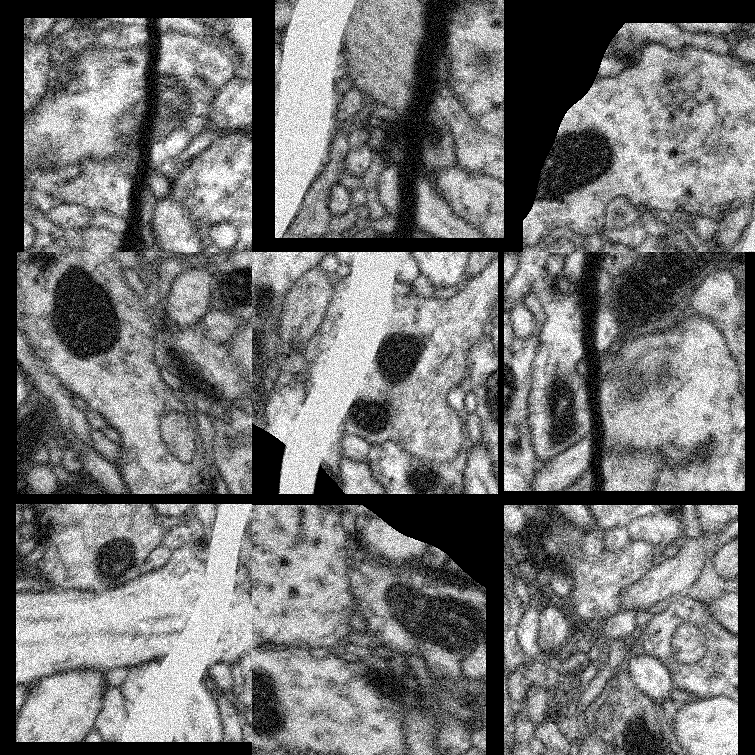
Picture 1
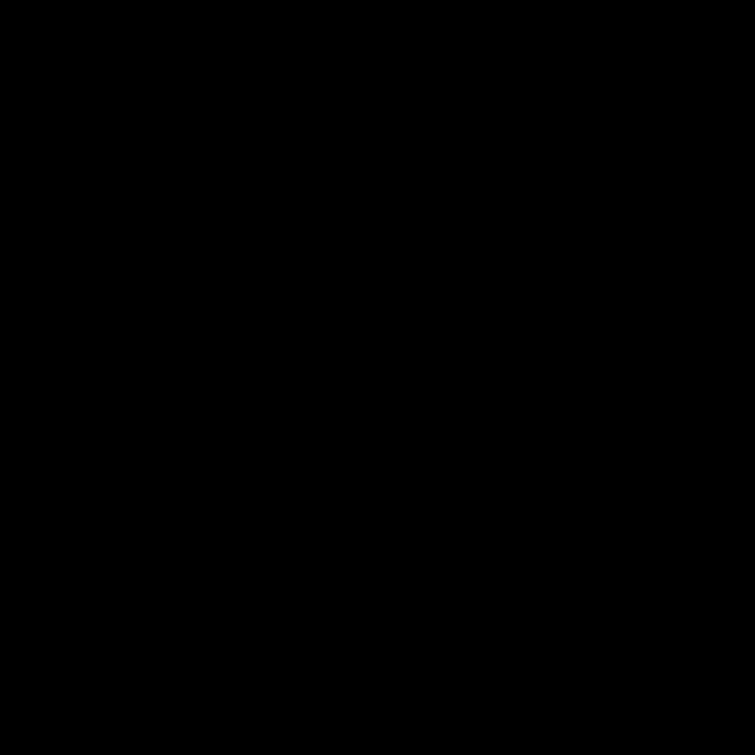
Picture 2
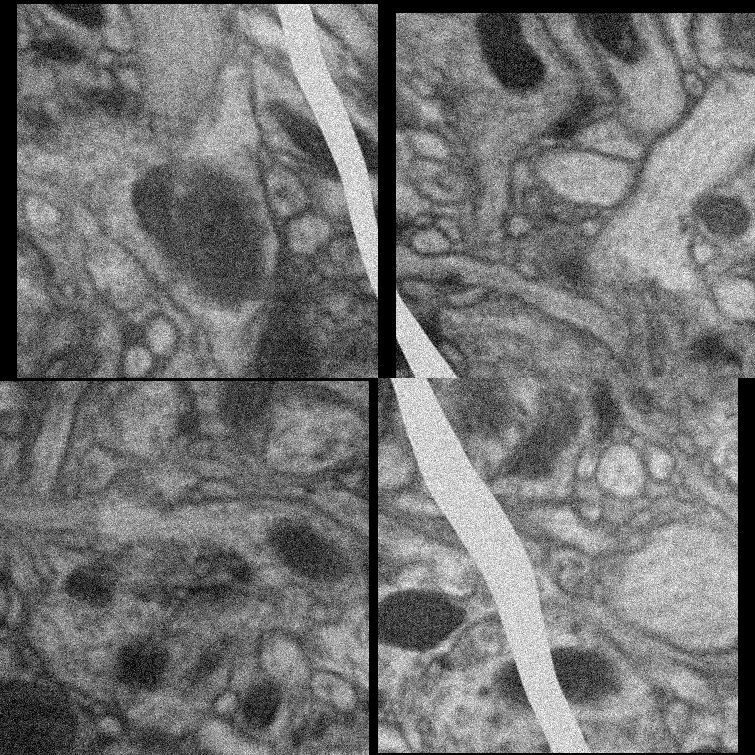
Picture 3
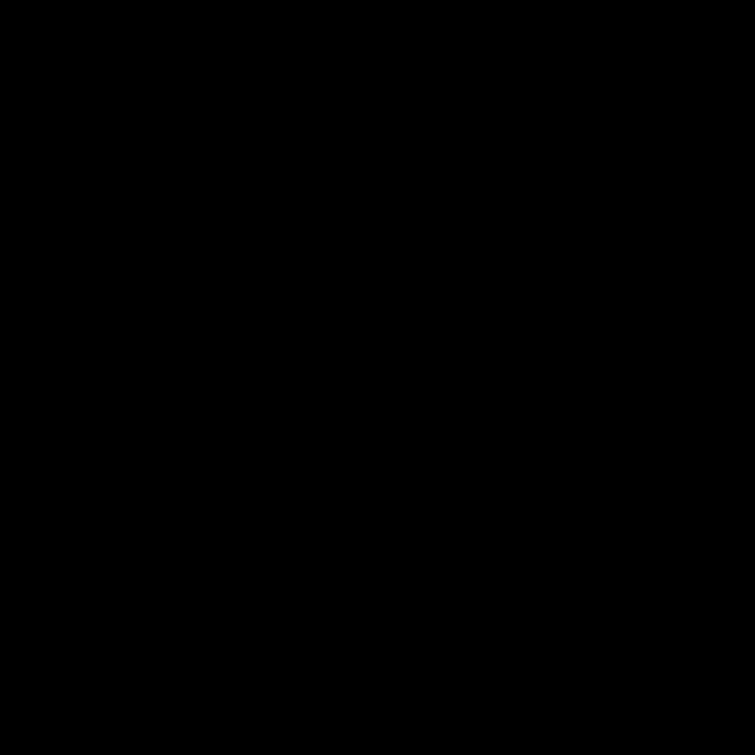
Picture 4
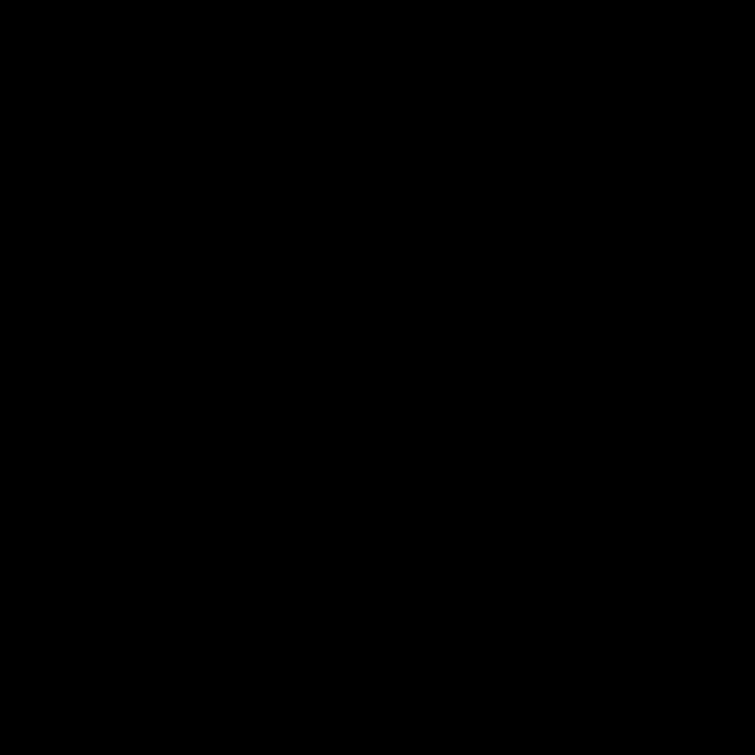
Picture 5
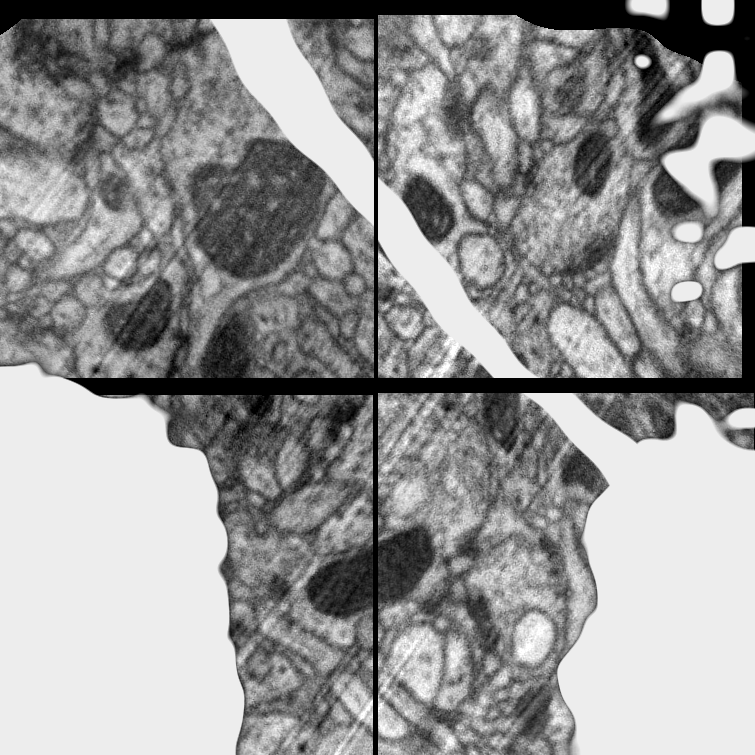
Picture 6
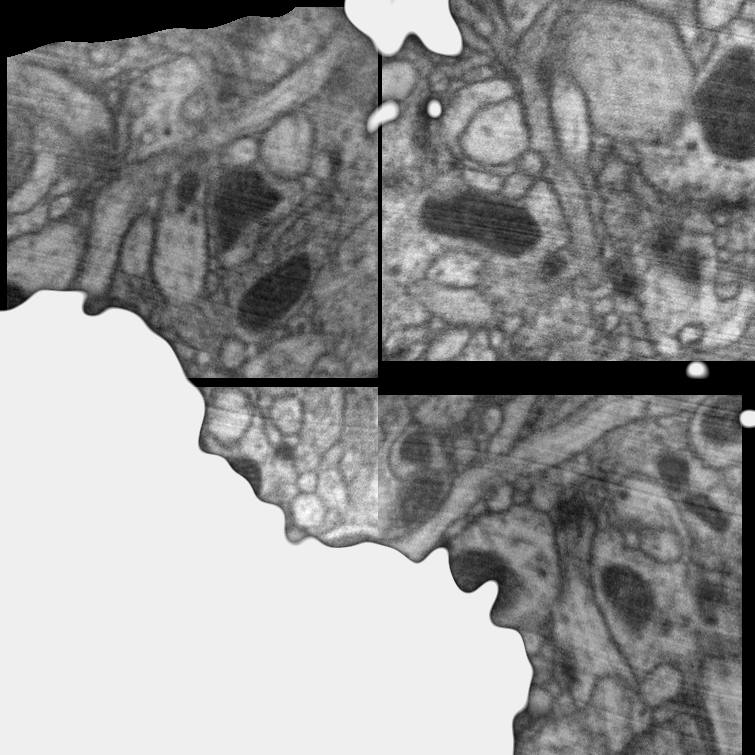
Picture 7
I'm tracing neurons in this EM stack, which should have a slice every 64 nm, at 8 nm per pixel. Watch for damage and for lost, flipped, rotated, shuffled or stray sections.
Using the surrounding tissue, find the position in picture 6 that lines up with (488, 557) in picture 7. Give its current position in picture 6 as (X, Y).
(140, 349)

